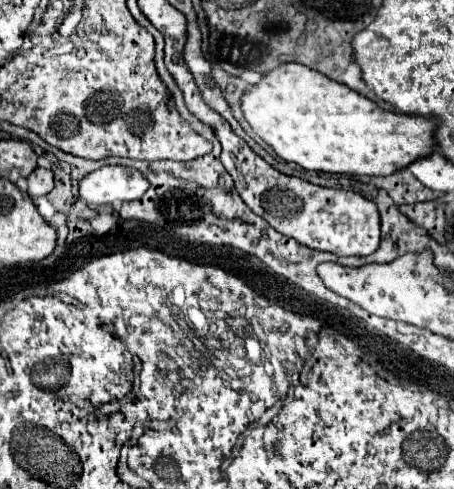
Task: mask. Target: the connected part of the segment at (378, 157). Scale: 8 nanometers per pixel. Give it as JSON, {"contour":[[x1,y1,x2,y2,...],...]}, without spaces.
{"contour":[[288,62,270,70,260,84,252,86,242,96,242,110,254,132,262,140,266,140,280,158,284,158,286,162,296,162,306,170,356,174,356,176,358,174,386,176,392,174,394,170,408,168,412,162,436,150,434,140,436,122,432,122,428,116,382,110,374,100,358,94,346,84,330,80,328,76,296,62]]}

